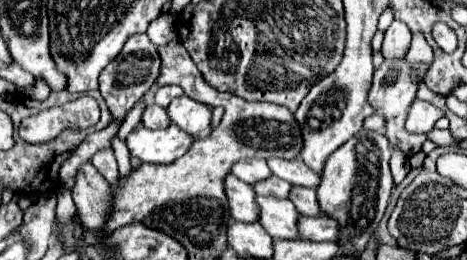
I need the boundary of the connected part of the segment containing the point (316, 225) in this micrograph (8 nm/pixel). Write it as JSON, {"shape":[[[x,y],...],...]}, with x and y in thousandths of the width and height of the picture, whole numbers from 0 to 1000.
{"shape":[[[642,835],[642,904],[664,927],[724,927],[728,858],[707,835]]]}

